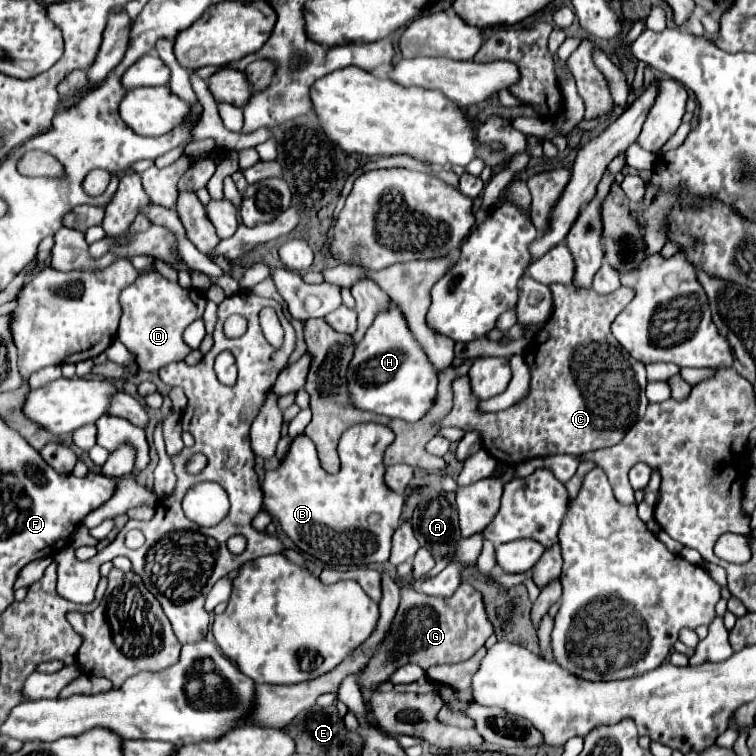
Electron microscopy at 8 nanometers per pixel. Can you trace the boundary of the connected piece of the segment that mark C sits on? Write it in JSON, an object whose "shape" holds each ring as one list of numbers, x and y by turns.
{"shape":[[553,283,549,285,549,289,553,293,553,311,545,327,541,327,533,337,529,349,525,349,525,359,531,371,529,393,505,411,481,415,477,411,477,399,469,395,469,377,459,377,453,383,455,405,451,413,439,421,439,427,481,431,485,449,497,461,503,461,507,465,519,465,525,459,549,457,557,453,581,455,601,447,611,447,619,443,625,433,643,417,649,403,645,397,645,365,633,359,611,333,613,319,625,309,627,303,631,303,635,291,631,287,619,287,611,295,595,295,593,289,561,283]]}

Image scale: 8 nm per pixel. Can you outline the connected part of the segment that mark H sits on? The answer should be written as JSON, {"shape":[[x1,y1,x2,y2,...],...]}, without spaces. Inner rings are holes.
{"shape":[[393,301,375,315,373,325,359,341,351,359,351,369,347,371,347,381,351,399,365,411,413,423,431,407,437,393,437,369,413,337,403,311]]}

